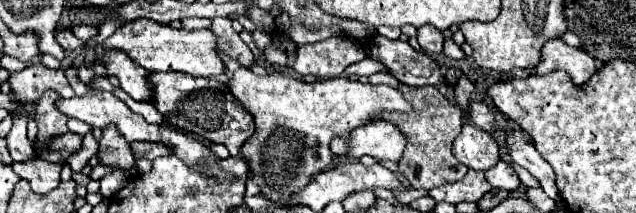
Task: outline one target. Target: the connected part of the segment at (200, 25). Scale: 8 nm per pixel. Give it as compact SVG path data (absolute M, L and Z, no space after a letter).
M190 17L190 19L182 19L182 27L184 29L210 29L212 21L202 19L202 17Z

